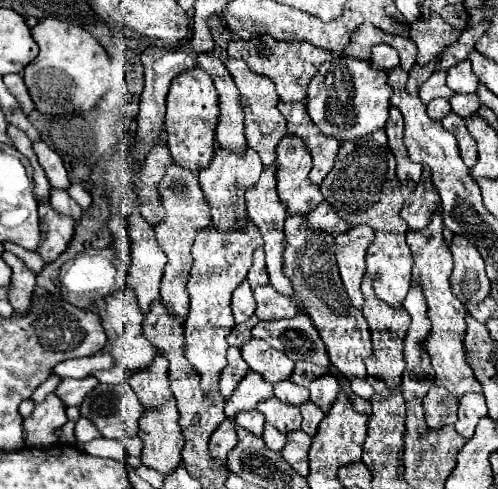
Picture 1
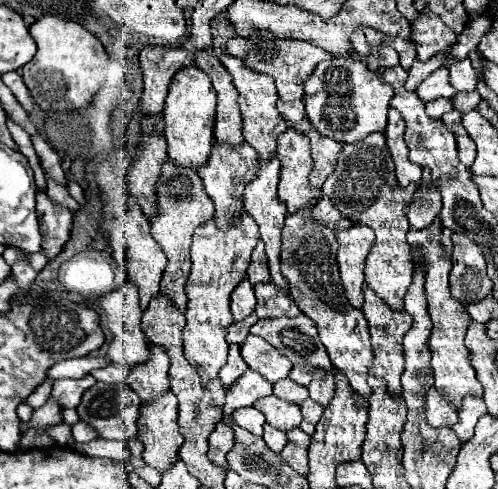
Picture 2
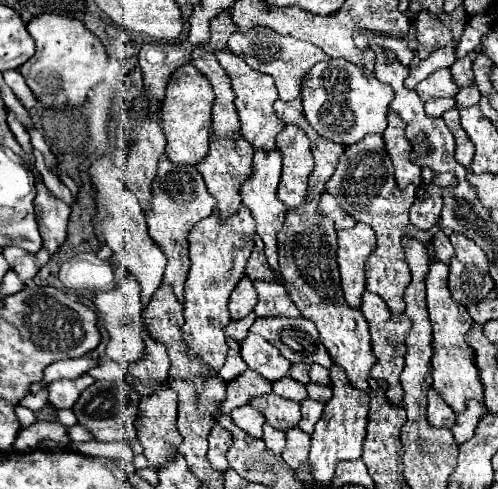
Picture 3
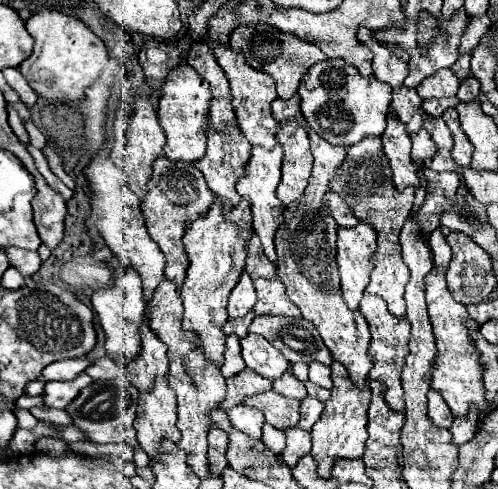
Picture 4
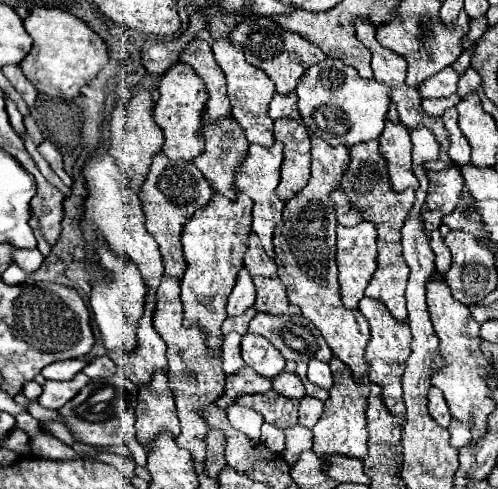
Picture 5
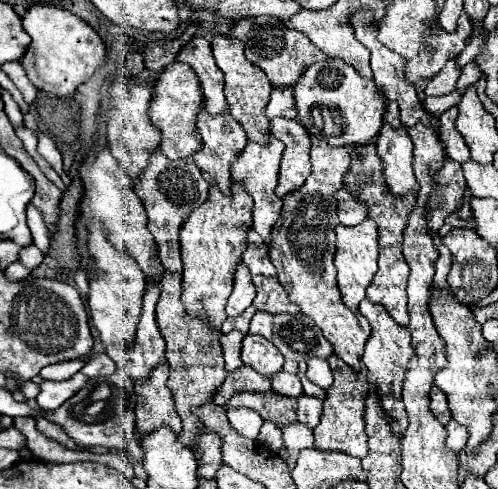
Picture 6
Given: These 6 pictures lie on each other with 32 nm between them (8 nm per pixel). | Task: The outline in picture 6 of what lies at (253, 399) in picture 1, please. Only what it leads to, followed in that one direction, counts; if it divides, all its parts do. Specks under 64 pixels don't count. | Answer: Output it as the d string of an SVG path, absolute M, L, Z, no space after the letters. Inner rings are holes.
M242 366L226 376L224 388L214 396L212 402L218 406L226 406L236 392L266 392L266 390L270 390L270 378L260 376L254 368Z

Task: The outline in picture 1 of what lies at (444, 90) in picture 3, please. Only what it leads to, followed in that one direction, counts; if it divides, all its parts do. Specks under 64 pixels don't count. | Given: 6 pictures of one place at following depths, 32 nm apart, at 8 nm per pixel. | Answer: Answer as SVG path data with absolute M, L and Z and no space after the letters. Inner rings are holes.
M440 70L440 72L434 72L422 86L420 86L420 90L418 90L418 96L420 96L420 100L424 102L424 104L428 104L430 100L434 100L434 98L450 98L450 96L454 96L454 92L446 86L446 72L444 70Z

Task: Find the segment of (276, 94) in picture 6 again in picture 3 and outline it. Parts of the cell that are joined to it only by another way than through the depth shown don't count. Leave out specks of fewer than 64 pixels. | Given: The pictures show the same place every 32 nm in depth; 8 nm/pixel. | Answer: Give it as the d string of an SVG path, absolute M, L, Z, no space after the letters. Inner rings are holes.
M296 98L292 102L282 102L278 100L274 104L276 114L286 124L294 124L300 130L304 130L310 136L312 142L312 156L314 156L314 170L310 174L310 192L308 194L308 204L304 208L296 208L296 212L286 214L284 228L280 230L280 252L278 252L278 262L280 262L280 274L284 278L286 292L290 294L292 302L298 306L302 316L310 318L318 332L320 340L326 346L330 358L334 364L344 368L350 384L362 392L370 392L370 386L366 382L368 372L374 364L374 354L370 346L370 332L368 324L364 320L364 314L360 310L350 310L348 302L344 300L342 286L340 286L340 274L338 274L338 264L336 264L336 230L332 226L332 220L320 216L316 212L320 196L324 192L324 184L334 172L340 152L344 152L342 144L328 142L326 138L318 136L314 128L310 126L302 110L302 100Z

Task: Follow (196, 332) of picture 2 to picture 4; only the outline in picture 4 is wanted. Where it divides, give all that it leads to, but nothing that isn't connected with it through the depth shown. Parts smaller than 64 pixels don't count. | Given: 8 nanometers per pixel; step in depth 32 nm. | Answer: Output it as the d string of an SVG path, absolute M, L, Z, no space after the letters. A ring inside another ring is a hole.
M216 200L208 216L192 222L184 236L190 268L186 272L186 280L182 286L182 302L184 302L182 328L188 332L196 332L198 348L212 364L224 364L226 336L222 332L222 326L228 320L226 304L232 288L238 284L240 274L244 272L252 234L254 234L252 214L246 200L242 200L238 208L232 208L228 204L224 206L220 200Z

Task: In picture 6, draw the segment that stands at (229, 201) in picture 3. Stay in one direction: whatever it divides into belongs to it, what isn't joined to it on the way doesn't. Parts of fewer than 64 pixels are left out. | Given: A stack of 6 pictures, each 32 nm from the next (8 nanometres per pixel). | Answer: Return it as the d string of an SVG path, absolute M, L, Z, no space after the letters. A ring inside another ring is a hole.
M204 110L198 114L198 130L202 134L204 140L204 148L196 154L194 164L212 180L212 184L216 184L220 188L222 194L230 196L230 168L236 162L236 158L240 156L240 152L246 148L246 132L240 128L240 124L230 116L230 114L220 114L220 116L208 116Z

